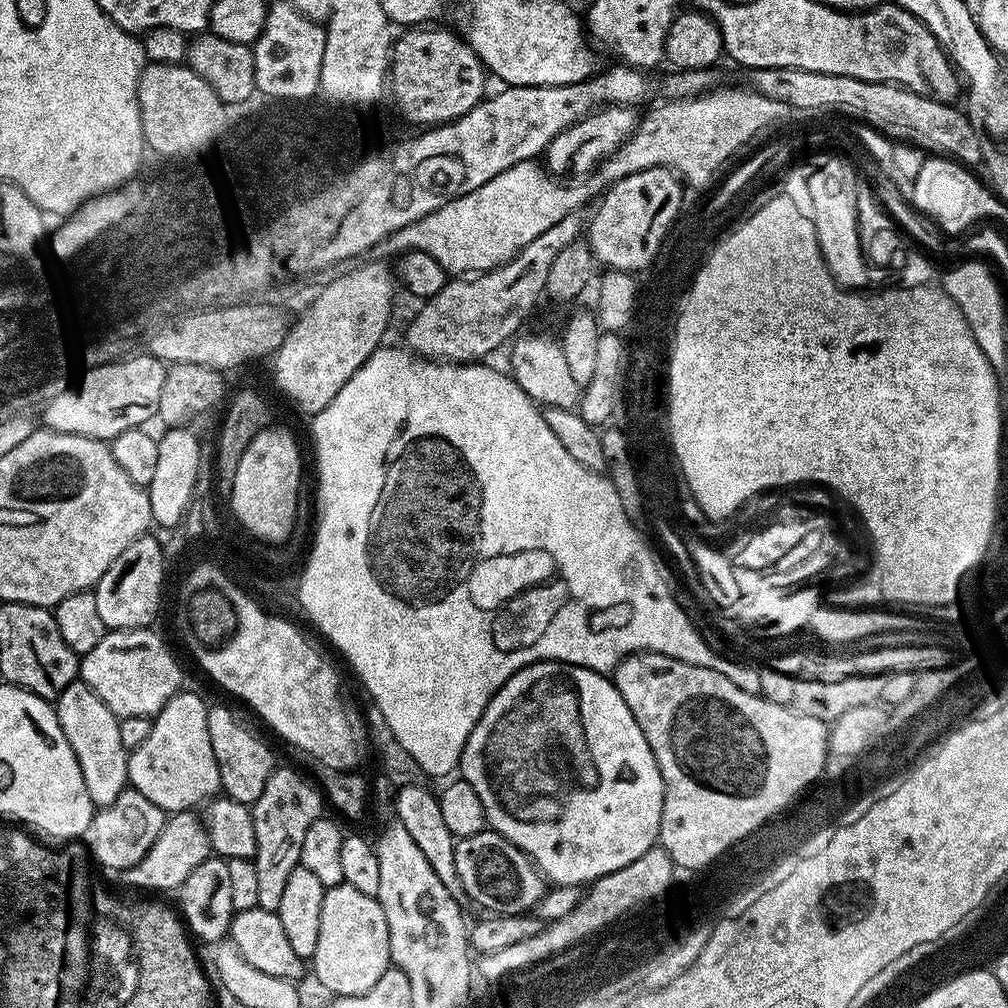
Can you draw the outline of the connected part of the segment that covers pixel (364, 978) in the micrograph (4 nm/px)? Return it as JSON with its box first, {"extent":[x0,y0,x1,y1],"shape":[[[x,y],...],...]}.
{"extent":[310,883,391,997],"shape":[[[345,883],[327,889],[322,902],[322,926],[318,934],[318,946],[314,949],[310,961],[311,971],[312,968],[316,971],[317,982],[333,997],[364,995],[378,978],[386,973],[391,964],[390,934],[380,901],[374,896],[362,894],[362,890],[354,890],[354,886]]]}

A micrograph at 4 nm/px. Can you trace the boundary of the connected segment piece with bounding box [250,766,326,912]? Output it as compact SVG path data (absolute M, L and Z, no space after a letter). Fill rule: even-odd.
M277 767L270 774L262 794L258 794L258 798L250 806L255 837L258 838L254 857L258 870L258 902L261 908L271 912L276 912L278 902L282 902L282 893L290 879L290 870L300 864L306 830L310 830L310 826L314 826L314 822L321 819L323 812L320 811L326 808L321 789L308 776L307 778L292 768Z

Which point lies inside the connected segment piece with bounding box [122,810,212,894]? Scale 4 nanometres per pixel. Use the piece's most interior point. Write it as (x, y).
(183, 844)

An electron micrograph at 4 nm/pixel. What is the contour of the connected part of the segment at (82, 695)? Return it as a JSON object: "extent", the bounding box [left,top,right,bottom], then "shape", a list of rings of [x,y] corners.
{"extent":[54,682,129,808],"shape":[[[77,682],[66,686],[62,694],[54,702],[56,717],[62,726],[62,734],[66,734],[66,742],[70,750],[74,750],[74,758],[78,758],[78,766],[82,770],[82,778],[86,782],[86,794],[90,794],[96,808],[105,808],[129,787],[128,758],[129,749],[122,746],[122,737],[118,735],[120,720],[86,686]]]}

